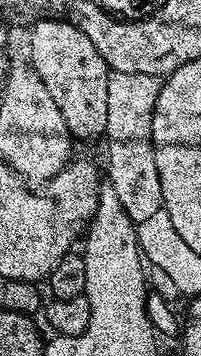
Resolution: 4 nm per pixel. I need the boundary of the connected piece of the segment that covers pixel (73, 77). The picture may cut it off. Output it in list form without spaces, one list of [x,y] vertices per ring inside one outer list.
[[[64,18],[48,19],[32,24],[28,28],[29,34],[29,59],[28,62],[43,77],[43,85],[47,85],[47,93],[51,93],[59,113],[63,113],[63,121],[67,121],[67,129],[74,140],[101,139],[107,129],[107,77],[110,69],[99,57],[99,49],[91,45],[90,39],[83,37],[74,23]]]

